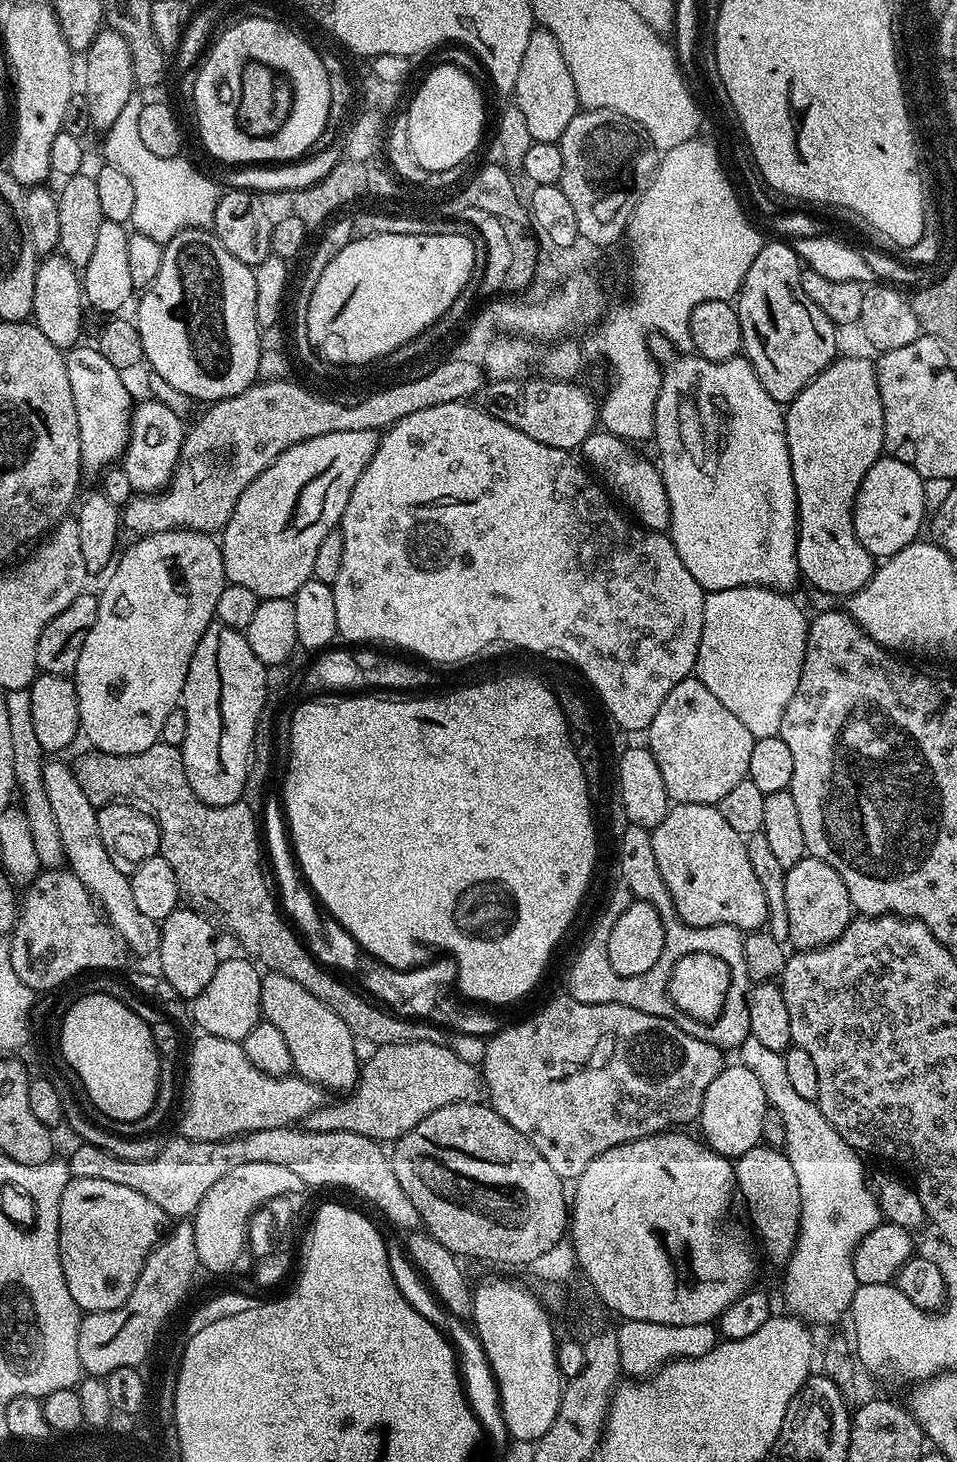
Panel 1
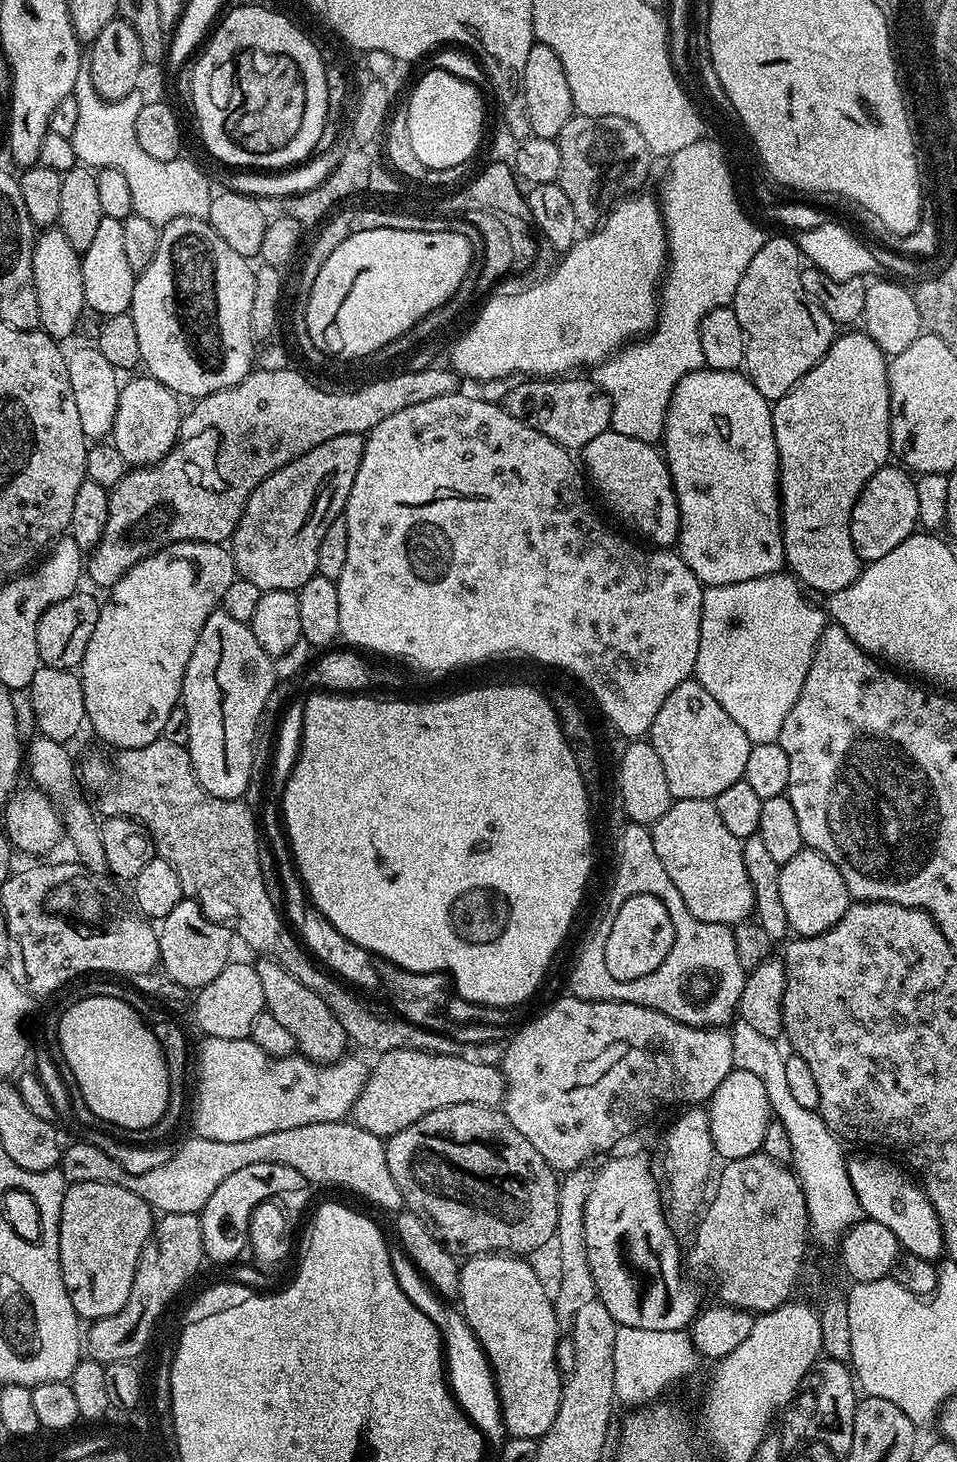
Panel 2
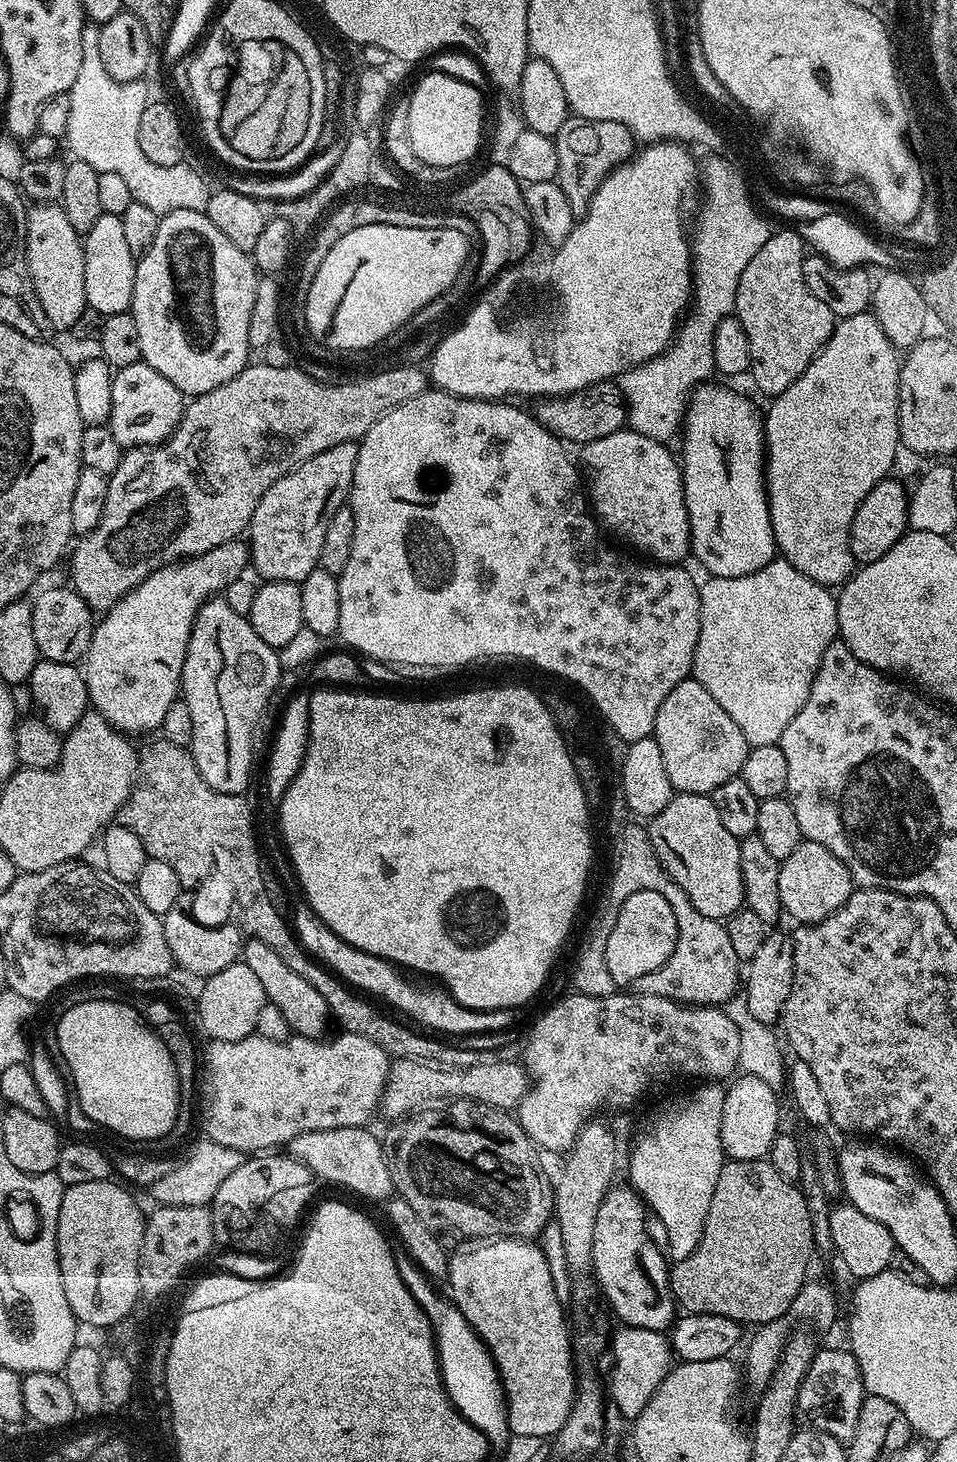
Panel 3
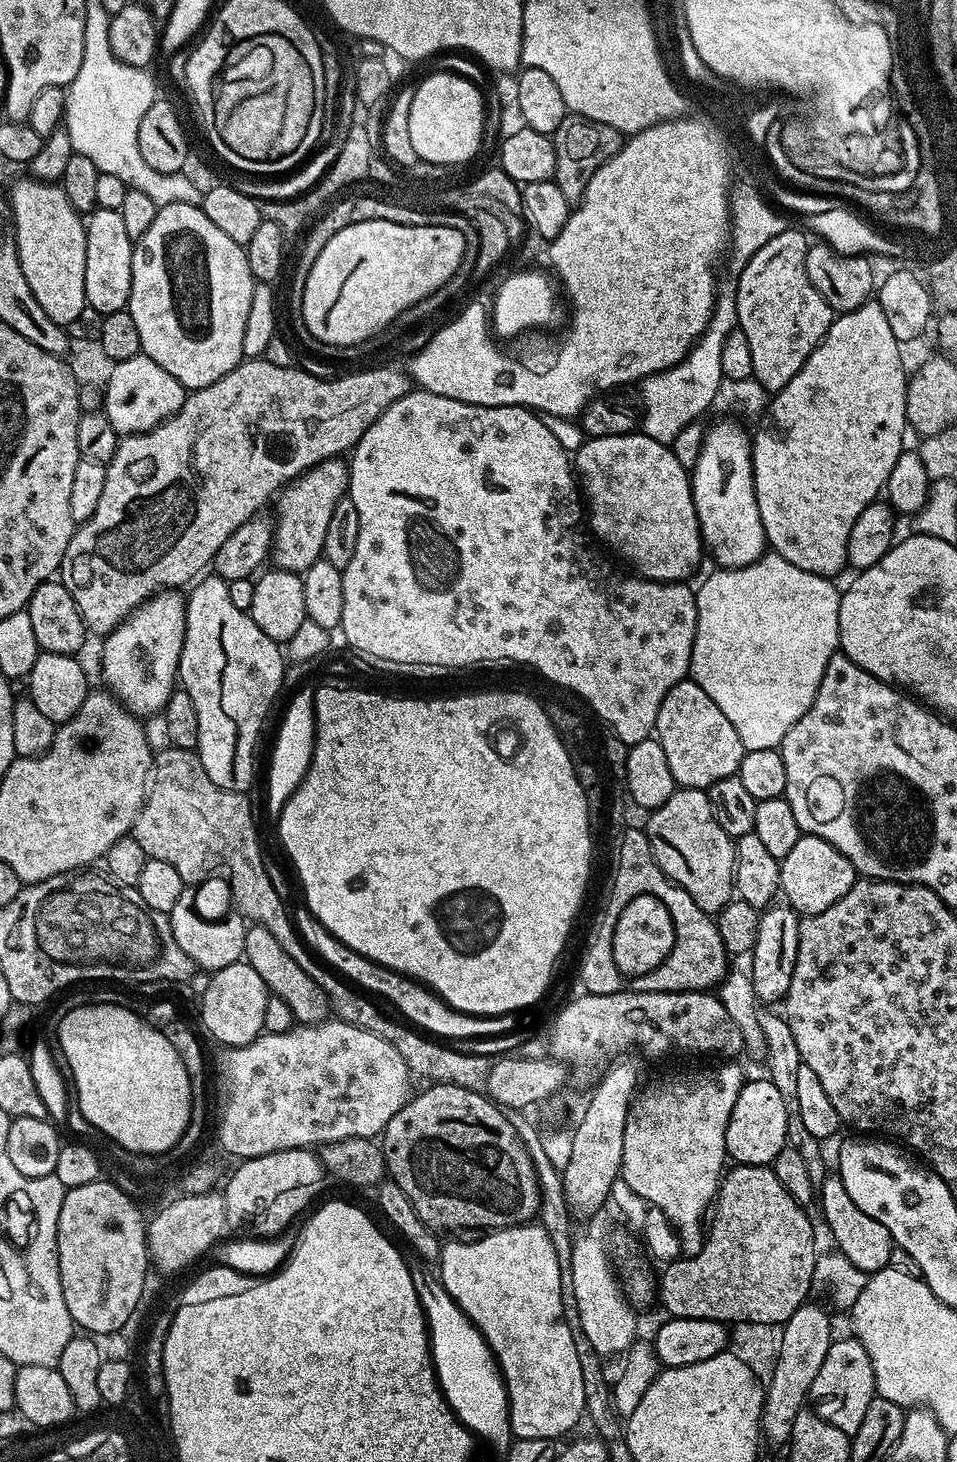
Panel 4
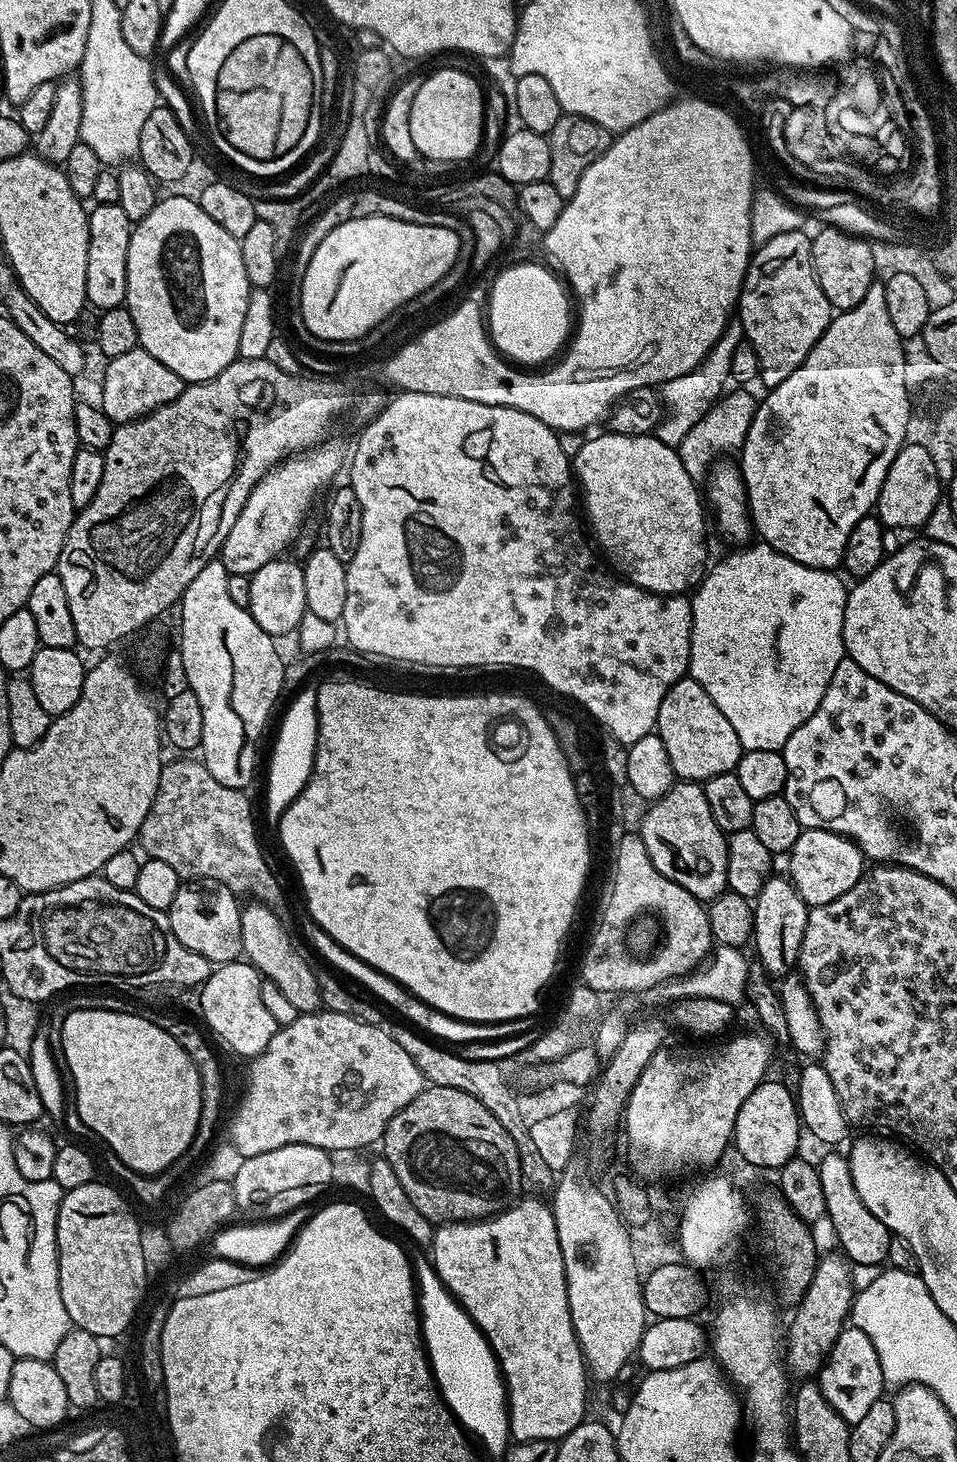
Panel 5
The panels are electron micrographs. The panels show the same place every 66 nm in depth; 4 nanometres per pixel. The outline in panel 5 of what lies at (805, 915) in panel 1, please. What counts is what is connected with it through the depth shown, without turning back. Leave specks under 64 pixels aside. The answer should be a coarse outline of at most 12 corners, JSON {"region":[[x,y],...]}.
{"region":[[803,829],[787,879],[814,908],[842,898],[866,871],[856,843]]}

